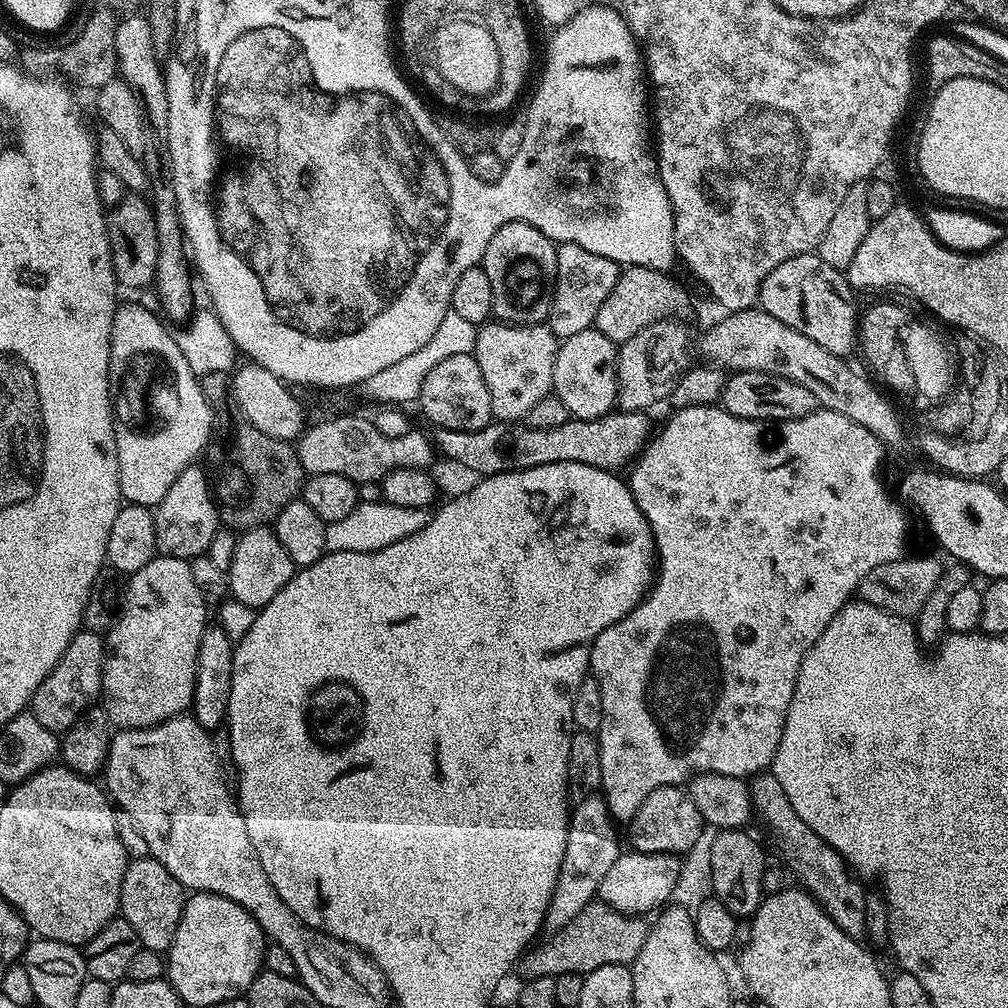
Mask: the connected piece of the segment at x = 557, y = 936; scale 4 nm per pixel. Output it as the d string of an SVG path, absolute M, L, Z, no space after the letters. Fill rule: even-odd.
M603 902L587 904L582 914L574 918L574 922L570 922L562 930L551 933L547 937L549 940L541 948L533 947L525 952L518 961L518 972L521 972L521 977L533 980L543 976L587 974L598 970L598 966L610 966L611 964L631 965L632 961L638 958L638 950L642 950L642 942L646 942L649 927L649 921L644 916L627 916Z

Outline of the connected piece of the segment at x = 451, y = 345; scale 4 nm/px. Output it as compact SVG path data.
M449 310L446 318L438 325L438 330L434 330L434 335L430 337L430 342L426 346L414 350L414 354L402 358L402 362L393 362L390 366L378 370L378 374L370 374L362 385L362 391L372 400L377 400L380 406L408 406L411 402L419 401L422 382L426 382L426 374L438 366L438 362L443 362L445 358L454 358L454 354L475 353L477 325L471 324L467 318L462 318Z

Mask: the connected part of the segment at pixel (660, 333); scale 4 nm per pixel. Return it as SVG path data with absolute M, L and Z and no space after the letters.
M676 318L655 320L650 326L638 330L634 338L619 345L616 358L616 402L623 411L652 410L659 400L667 401L678 378L693 363L694 340L688 337L687 330L678 321Z

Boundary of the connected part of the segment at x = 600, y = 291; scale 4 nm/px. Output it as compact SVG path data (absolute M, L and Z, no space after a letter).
M557 243L556 253L556 287L552 289L552 310L546 323L556 337L563 338L595 325L598 306L602 306L602 302L606 302L606 294L614 290L622 268L610 258L590 254L590 250L582 250L582 246L577 244Z

